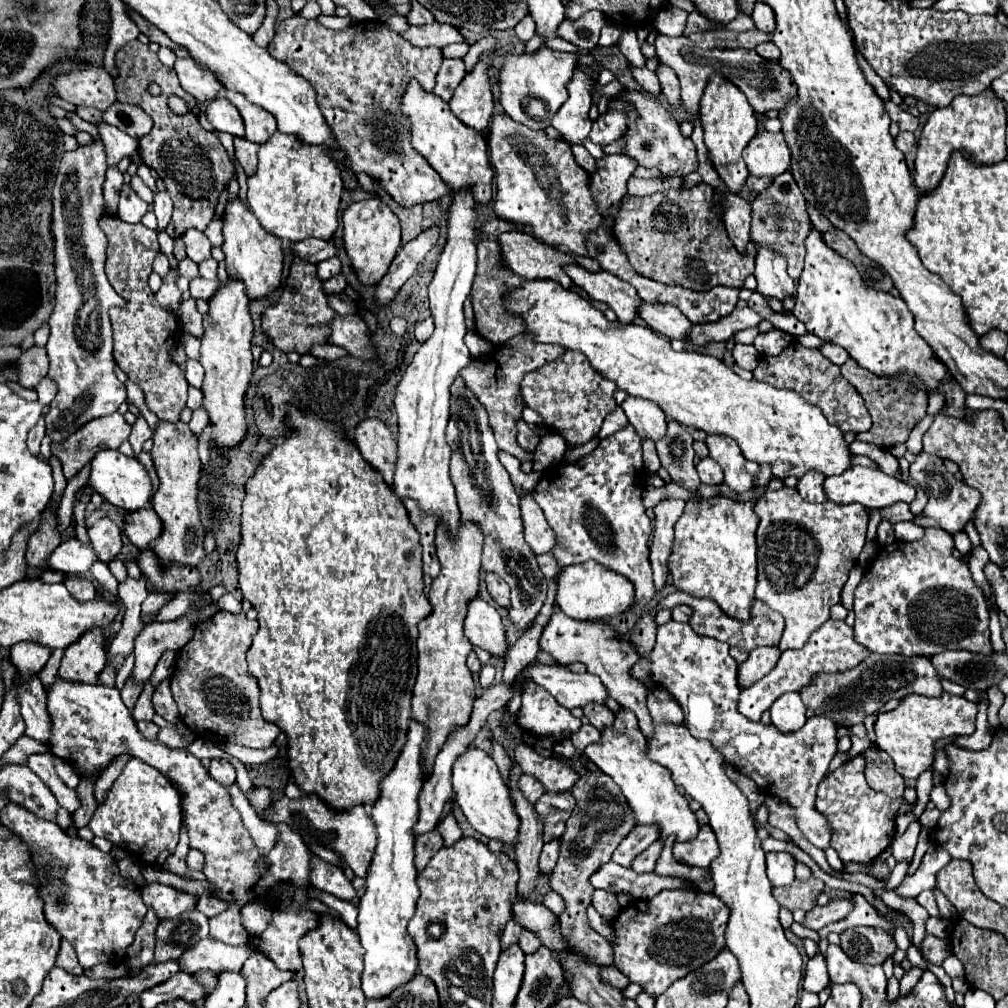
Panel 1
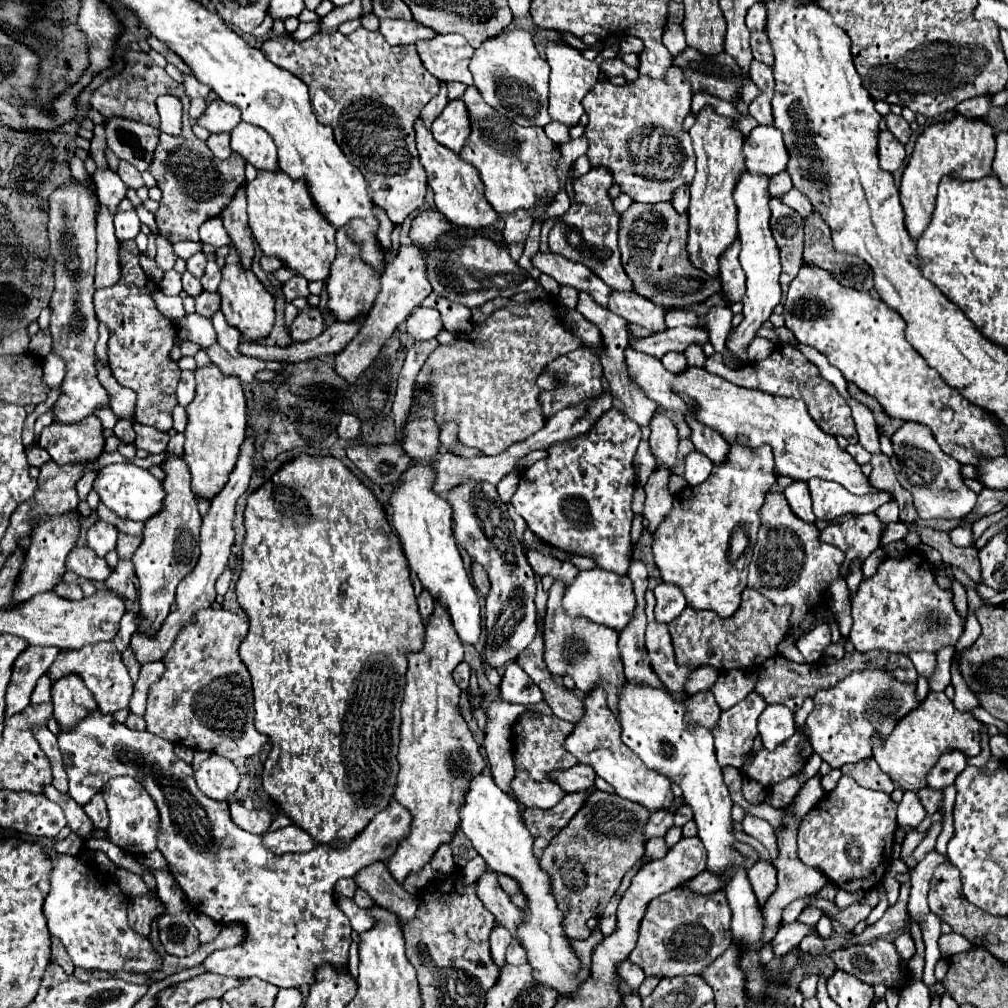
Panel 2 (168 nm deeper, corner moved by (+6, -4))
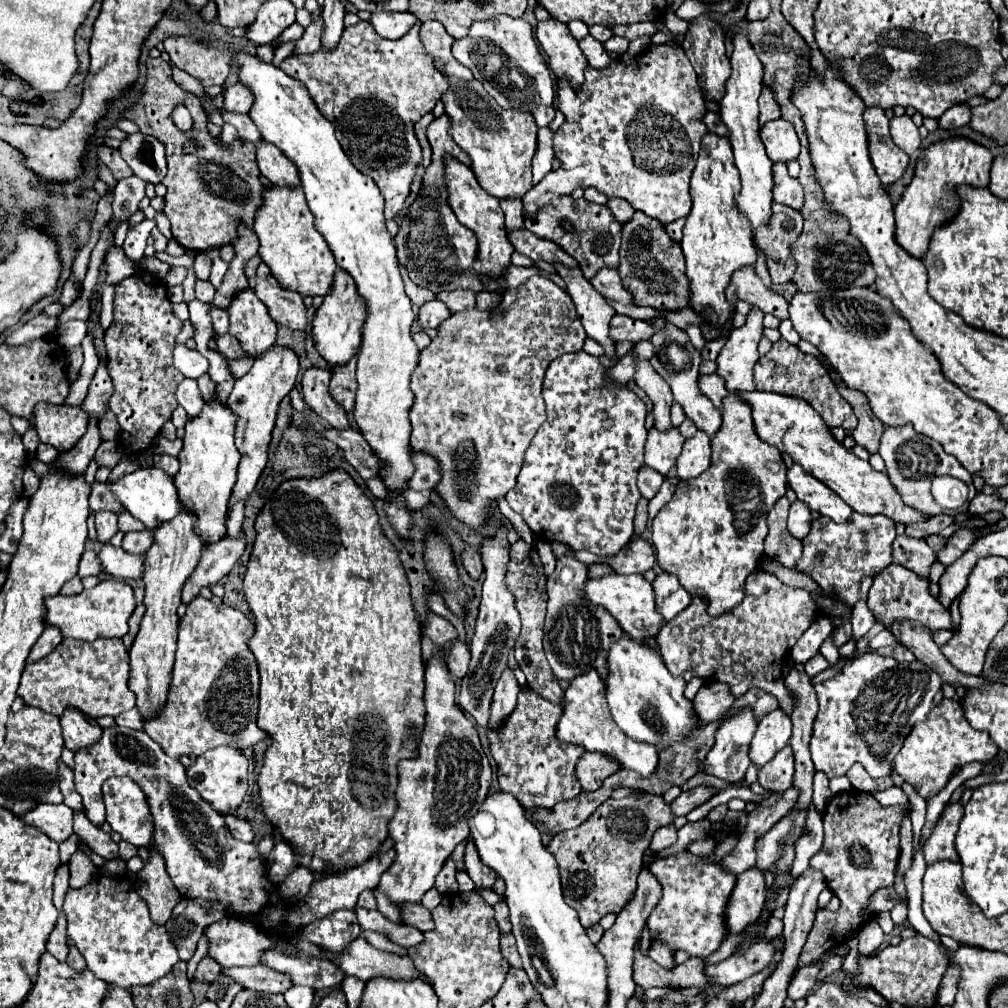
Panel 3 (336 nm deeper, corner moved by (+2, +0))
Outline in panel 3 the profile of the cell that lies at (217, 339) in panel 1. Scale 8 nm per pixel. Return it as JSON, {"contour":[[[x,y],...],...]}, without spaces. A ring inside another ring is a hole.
{"contour":[[[216,396],[204,404],[202,412],[196,418],[190,418],[186,424],[184,448],[178,454],[180,470],[174,478],[180,500],[198,514],[198,534],[204,542],[218,542],[226,536],[226,512],[228,496],[232,494],[236,482],[236,468],[240,462],[240,452],[234,444],[238,416],[230,410],[228,404],[222,404]]]}

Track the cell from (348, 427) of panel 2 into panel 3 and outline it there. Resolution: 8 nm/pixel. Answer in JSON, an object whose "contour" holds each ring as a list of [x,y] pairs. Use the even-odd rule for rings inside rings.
{"contour":[[[322,368],[306,370],[302,378],[302,396],[306,404],[314,408],[316,414],[320,414],[326,422],[330,422],[332,428],[348,430],[350,428],[348,412],[340,408],[340,404],[330,396],[328,382],[330,382],[328,370],[322,370]]]}

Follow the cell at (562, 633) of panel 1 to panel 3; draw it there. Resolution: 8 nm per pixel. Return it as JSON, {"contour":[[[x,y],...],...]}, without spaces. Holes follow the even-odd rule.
{"contour":[[[562,556],[556,562],[556,572],[548,576],[546,592],[548,592],[548,614],[546,614],[546,634],[544,634],[544,652],[548,656],[548,662],[560,680],[574,680],[580,674],[586,674],[588,670],[596,670],[602,680],[608,678],[608,652],[610,646],[620,640],[624,630],[604,608],[596,608],[594,604],[588,604],[584,600],[584,580],[588,580],[586,564],[578,562],[574,556]],[[564,566],[570,566],[574,570],[574,580],[570,584],[562,584],[558,574]],[[586,610],[586,612],[584,612]],[[584,618],[586,618],[586,632],[584,632]]]}

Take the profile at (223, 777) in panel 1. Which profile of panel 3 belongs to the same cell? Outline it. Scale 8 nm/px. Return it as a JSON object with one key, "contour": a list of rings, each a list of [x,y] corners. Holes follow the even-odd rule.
{"contour":[[[226,746],[212,748],[188,766],[188,776],[190,776],[190,784],[204,796],[204,800],[208,800],[216,808],[216,812],[228,814],[232,808],[238,808],[244,800],[248,788],[246,784],[248,760],[242,756],[242,752],[234,748],[226,748]]]}

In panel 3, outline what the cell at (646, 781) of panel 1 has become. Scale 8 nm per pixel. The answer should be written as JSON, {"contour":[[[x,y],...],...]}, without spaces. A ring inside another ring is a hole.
{"contour":[[[592,670],[584,676],[578,676],[570,682],[570,688],[564,692],[564,716],[558,724],[558,740],[566,744],[582,744],[588,752],[600,752],[620,762],[620,768],[634,770],[642,778],[650,778],[658,768],[658,750],[650,744],[636,744],[628,740],[616,722],[610,716],[610,708],[606,702],[606,684],[600,680],[598,672]]]}

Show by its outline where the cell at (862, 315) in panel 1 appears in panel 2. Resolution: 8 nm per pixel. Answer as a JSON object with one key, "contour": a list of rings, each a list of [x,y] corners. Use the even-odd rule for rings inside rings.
{"contour":[[[804,264],[800,268],[800,274],[792,280],[790,290],[786,294],[784,318],[786,318],[786,328],[796,336],[796,340],[822,352],[828,358],[828,362],[842,372],[846,382],[852,382],[862,392],[874,396],[890,418],[928,426],[932,430],[932,436],[940,444],[940,448],[960,464],[978,466],[980,458],[992,460],[996,456],[1004,456],[1006,442],[1000,436],[1000,428],[992,420],[992,416],[986,410],[962,398],[958,390],[950,388],[940,378],[940,374],[924,362],[924,358],[904,338],[906,322],[902,320],[902,316],[896,310],[888,308],[882,300],[872,298],[868,292],[840,286],[826,270]]]}

